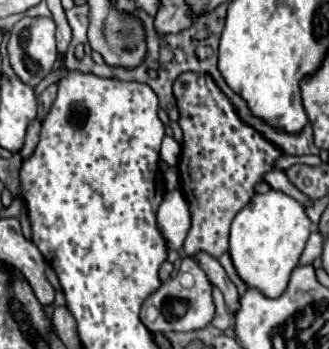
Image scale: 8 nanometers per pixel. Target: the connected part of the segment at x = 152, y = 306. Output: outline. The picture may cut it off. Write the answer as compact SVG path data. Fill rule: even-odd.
M184 257L182 265L180 265L180 273L174 279L168 279L164 283L162 289L154 291L142 305L140 311L140 319L146 325L148 331L158 333L158 331L194 331L194 329L202 329L210 323L210 319L214 317L214 305L212 305L212 285L206 279L204 271L198 267L198 263L192 257ZM182 275L192 275L194 283L192 287L184 287L180 283Z

